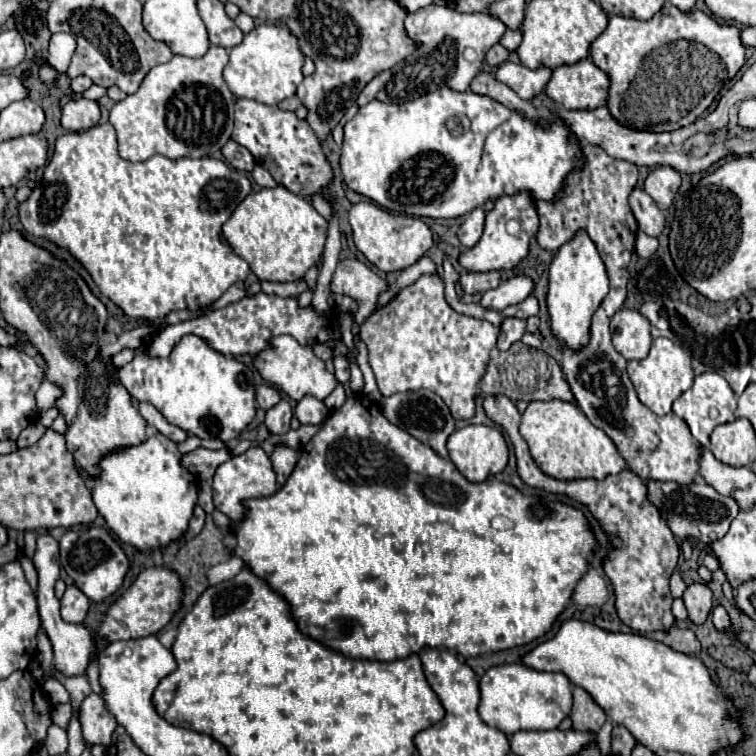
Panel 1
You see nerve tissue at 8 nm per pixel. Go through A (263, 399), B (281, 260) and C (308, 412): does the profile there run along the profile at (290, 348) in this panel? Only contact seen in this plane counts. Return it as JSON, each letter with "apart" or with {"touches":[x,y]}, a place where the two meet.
{"A":{"touches":[272,386]},"B":"apart","C":{"touches":[312,396]}}

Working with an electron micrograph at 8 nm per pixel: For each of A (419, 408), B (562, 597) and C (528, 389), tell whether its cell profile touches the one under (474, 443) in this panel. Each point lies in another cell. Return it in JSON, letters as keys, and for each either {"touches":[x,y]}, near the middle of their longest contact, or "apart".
{"A":{"touches":[446,442]},"B":{"touches":[467,478]},"C":"apart"}

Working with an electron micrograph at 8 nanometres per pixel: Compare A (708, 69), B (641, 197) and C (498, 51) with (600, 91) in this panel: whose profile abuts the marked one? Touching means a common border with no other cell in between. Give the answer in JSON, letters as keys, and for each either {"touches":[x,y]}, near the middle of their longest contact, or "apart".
{"A":{"touches":[607,77]},"B":"apart","C":"apart"}

